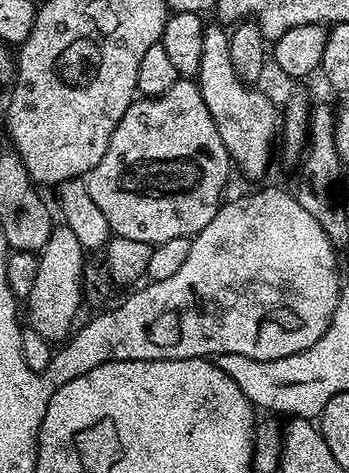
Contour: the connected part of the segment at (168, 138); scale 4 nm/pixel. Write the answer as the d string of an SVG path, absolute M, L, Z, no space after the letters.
M177 79L170 91L133 101L118 127L114 127L106 155L87 173L86 182L90 197L105 215L115 236L138 239L153 246L166 243L166 239L193 238L201 233L225 200L228 172L233 169L232 159L222 143L222 135L218 135L218 127L214 127L214 119L210 119L210 107L206 107L206 99L202 99L199 84L192 79Z

